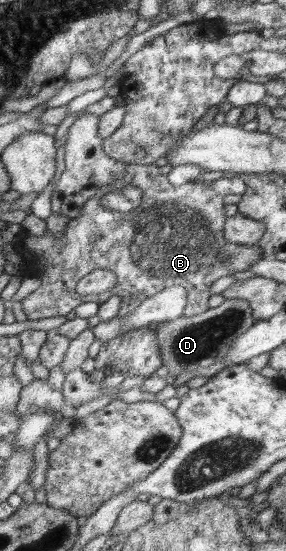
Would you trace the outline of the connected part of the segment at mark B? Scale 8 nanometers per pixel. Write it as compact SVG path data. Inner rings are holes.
M128 163L123 164L124 167L126 167L126 170L124 170L124 179L127 180L126 184L134 184L134 186L138 186L142 190L142 203L140 203L138 207L135 207L132 209L132 211L126 211L126 213L122 213L122 211L108 211L106 207L102 207L99 194L96 194L96 196L90 197L90 199L84 203L84 206L82 206L82 211L77 218L66 221L62 224L64 227L62 237L58 238L52 236L51 233L36 236L27 232L23 232L23 234L18 237L16 249L18 249L18 253L20 253L22 261L24 261L23 266L25 267L25 273L23 277L30 277L32 275L40 277L40 281L42 281L42 284L40 284L40 287L34 291L33 295L29 295L22 301L22 311L24 312L24 315L26 315L27 319L32 321L42 320L43 318L66 316L82 303L90 303L90 301L94 301L94 303L100 305L105 303L114 295L120 297L121 301L126 301L126 309L128 309L128 311L132 311L132 309L134 309L134 307L136 308L136 305L138 306L144 298L155 295L155 293L164 290L166 286L173 285L179 285L186 288L188 300L187 305L190 307L190 313L186 313L186 316L192 317L200 313L204 314L204 311L209 309L208 301L211 297L210 286L212 283L214 283L214 281L216 281L216 279L220 279L220 277L224 277L225 275L234 275L234 273L237 271L248 270L250 269L250 264L254 264L254 262L258 262L260 258L264 258L264 253L262 253L260 245L240 245L240 243L230 243L229 241L226 241L226 238L224 237L224 222L226 222L226 218L228 218L224 211L224 197L229 194L243 194L246 191L246 184L240 179L240 177L238 177L238 175L230 175L228 177L222 177L222 179L214 180L212 185L204 185L200 181L192 181L182 184L181 186L175 186L168 181L167 175L162 174L160 170L158 170L159 167L156 166L155 163L142 165ZM93 269L108 269L113 271L117 275L118 282L116 282L116 285L114 285L114 287L112 287L112 289L110 289L108 292L99 293L99 295L79 295L79 293L76 292L76 285L78 285L78 281L80 281L80 279L82 279L82 277L85 275L88 275L88 273L90 273L90 271Z

